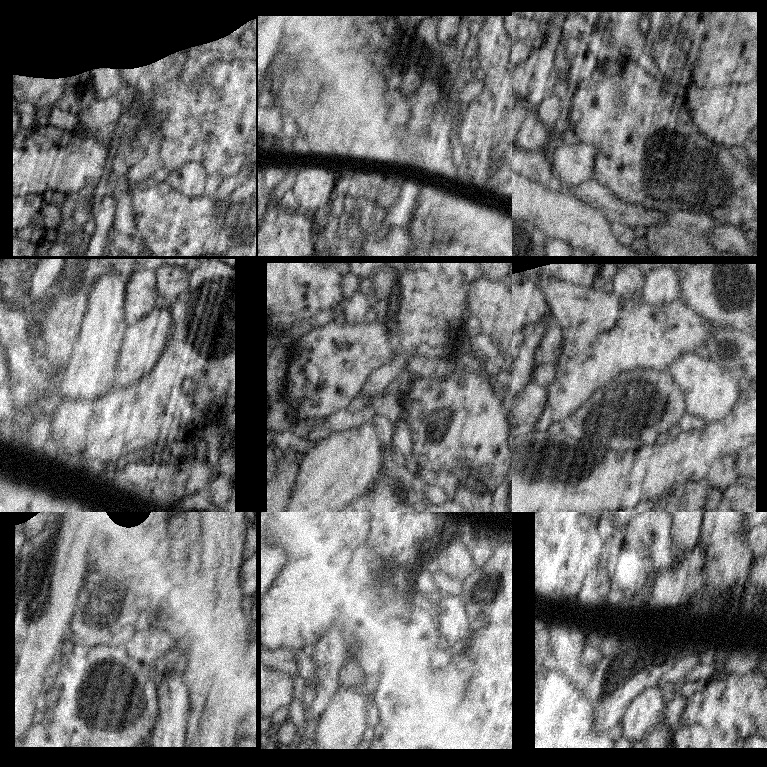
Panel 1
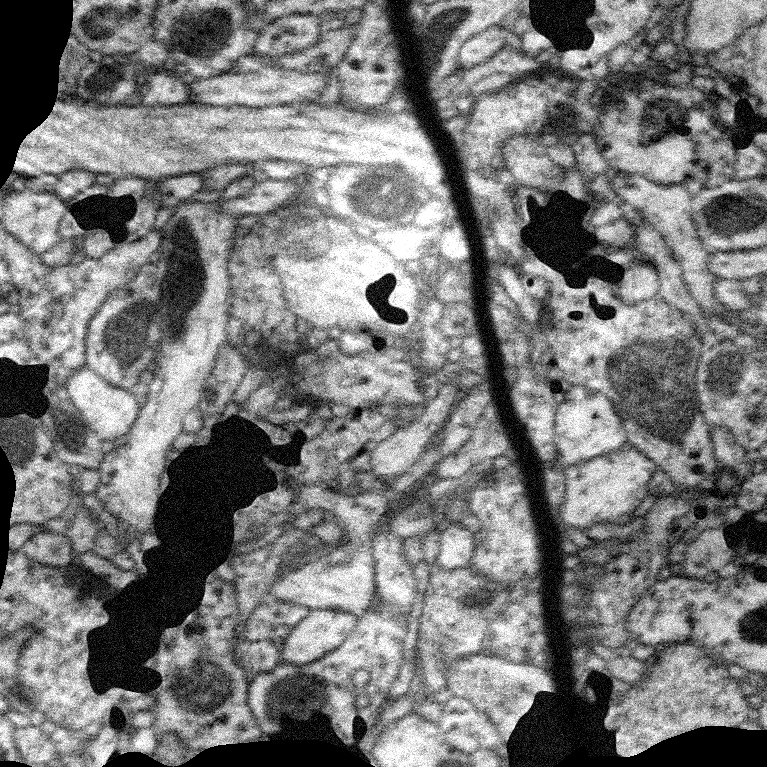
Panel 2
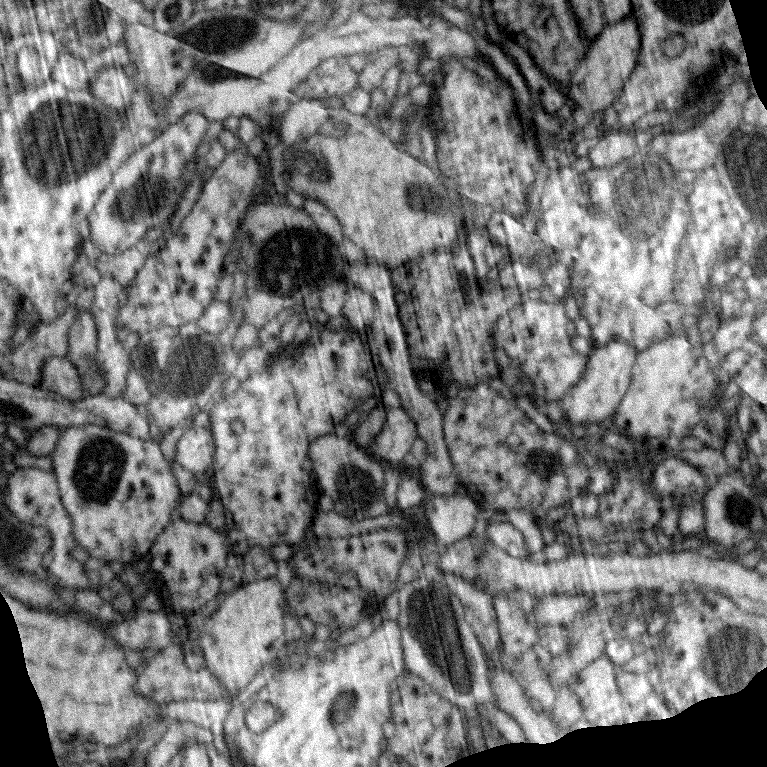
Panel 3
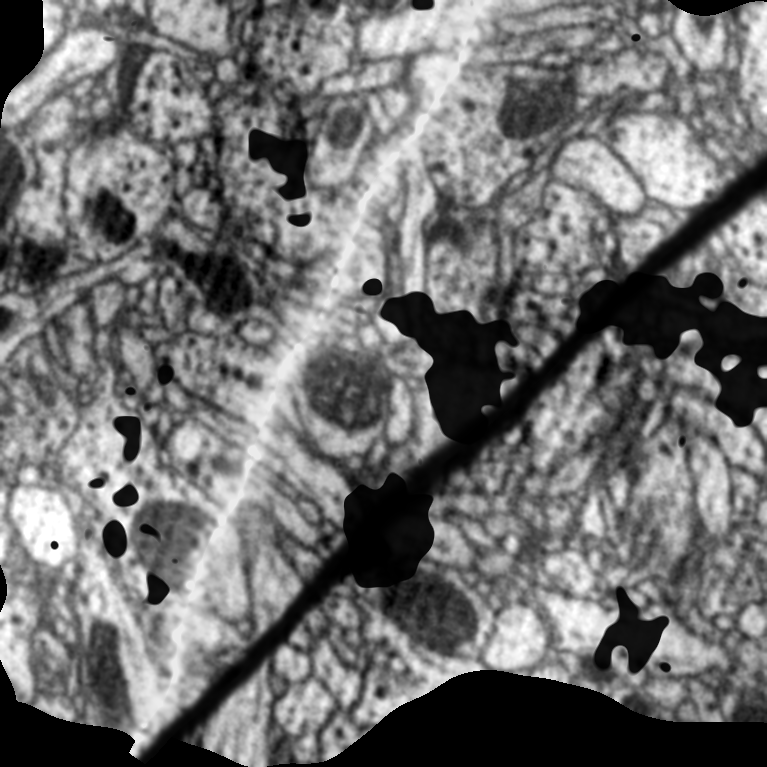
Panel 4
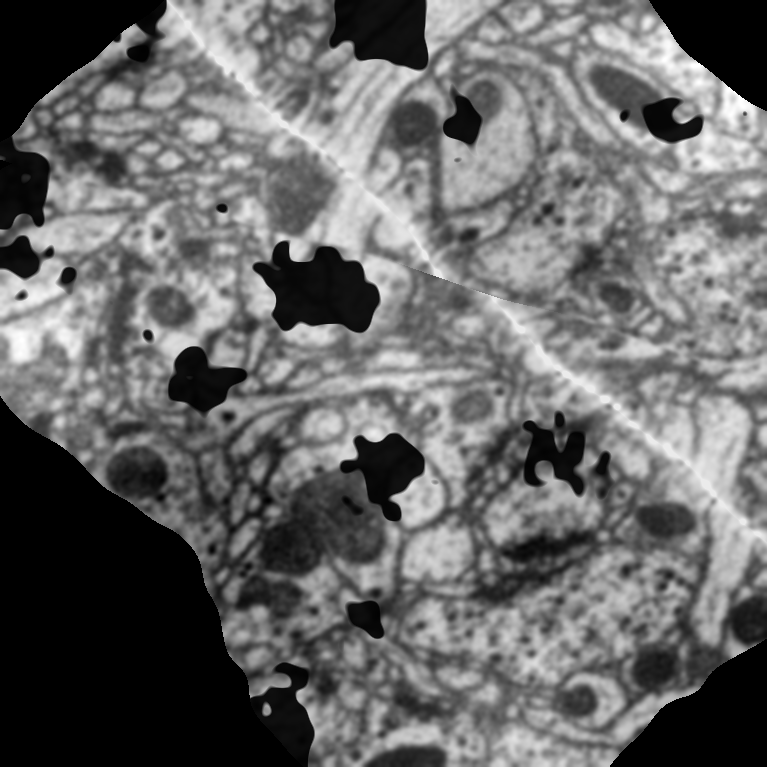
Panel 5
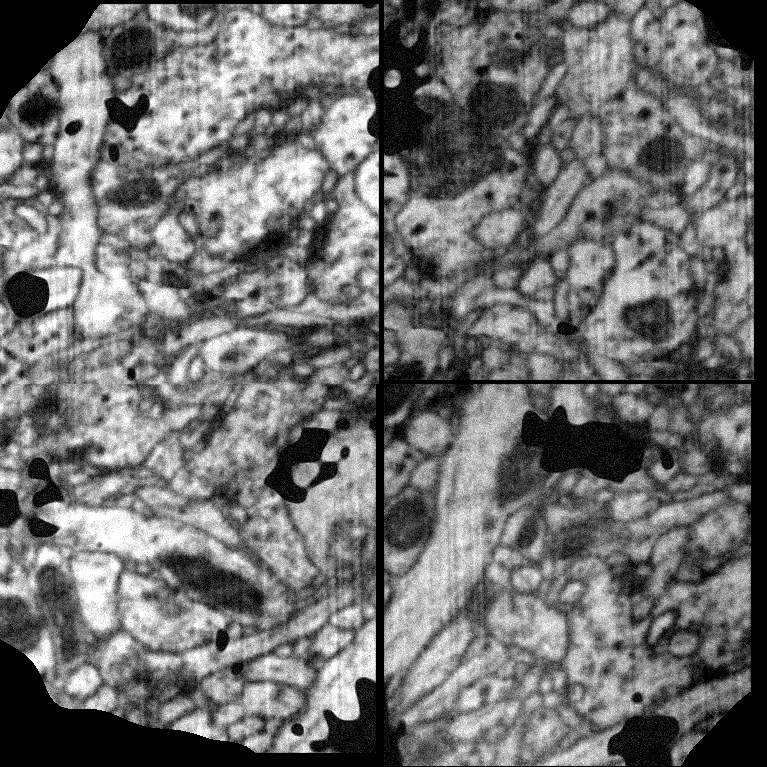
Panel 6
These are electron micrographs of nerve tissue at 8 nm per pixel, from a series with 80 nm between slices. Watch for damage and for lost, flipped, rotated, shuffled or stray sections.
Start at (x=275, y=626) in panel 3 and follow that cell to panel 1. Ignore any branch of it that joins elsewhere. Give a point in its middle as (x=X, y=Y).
(x=337, y=468)

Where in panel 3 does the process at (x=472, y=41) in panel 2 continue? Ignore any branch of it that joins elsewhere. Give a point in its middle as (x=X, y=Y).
(x=195, y=449)

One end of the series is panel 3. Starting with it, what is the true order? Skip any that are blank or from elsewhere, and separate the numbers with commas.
3, 4, 1, 2, 6, 5

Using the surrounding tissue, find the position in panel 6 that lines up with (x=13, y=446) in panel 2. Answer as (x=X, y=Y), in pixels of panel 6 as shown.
(x=9, y=624)

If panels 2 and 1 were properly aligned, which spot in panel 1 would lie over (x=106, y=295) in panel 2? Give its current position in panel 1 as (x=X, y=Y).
(x=591, y=384)

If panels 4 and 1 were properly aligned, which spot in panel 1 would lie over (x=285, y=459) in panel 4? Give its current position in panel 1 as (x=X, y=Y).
(x=735, y=594)

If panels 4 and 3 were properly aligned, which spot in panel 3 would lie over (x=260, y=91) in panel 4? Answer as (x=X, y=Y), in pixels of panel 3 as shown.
(x=284, y=543)

